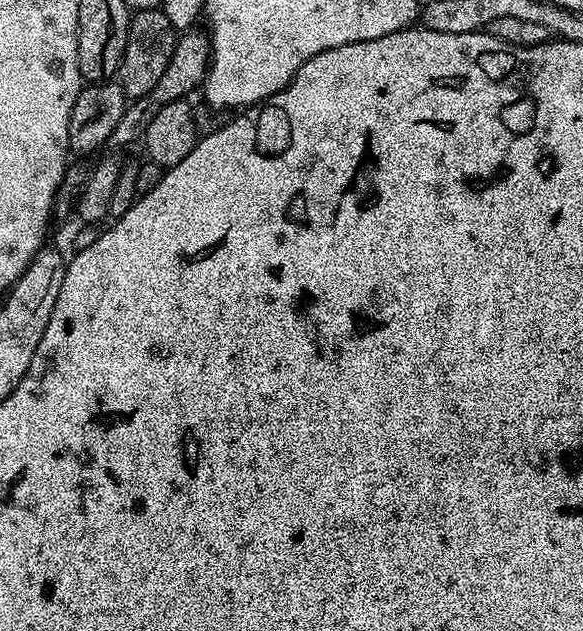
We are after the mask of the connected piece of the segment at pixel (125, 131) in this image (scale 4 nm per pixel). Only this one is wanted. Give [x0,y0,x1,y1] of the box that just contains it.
[111,30,210,144]

